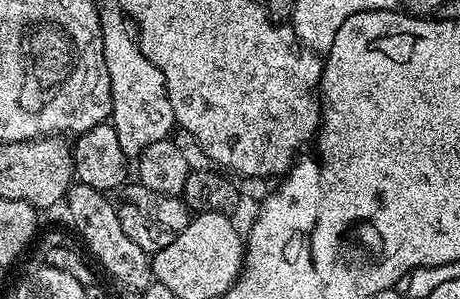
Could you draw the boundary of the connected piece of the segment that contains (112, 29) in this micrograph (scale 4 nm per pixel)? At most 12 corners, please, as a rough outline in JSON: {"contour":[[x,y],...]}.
{"contour":[[102,18],[120,148],[141,154],[175,129],[164,76]]}

